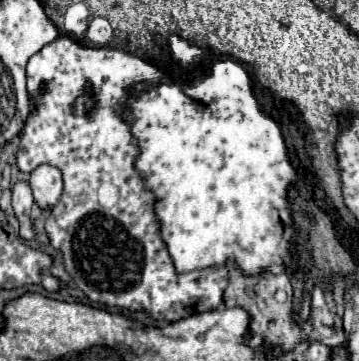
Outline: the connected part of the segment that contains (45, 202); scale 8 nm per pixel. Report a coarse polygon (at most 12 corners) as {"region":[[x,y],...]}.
{"region":[[39,165],[29,185],[39,209],[53,209],[63,191],[57,167]]}

